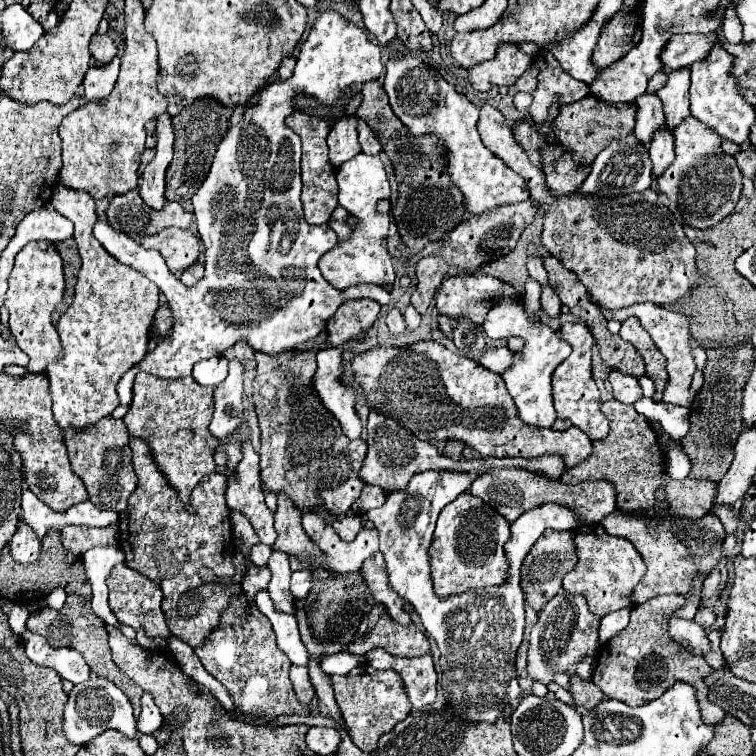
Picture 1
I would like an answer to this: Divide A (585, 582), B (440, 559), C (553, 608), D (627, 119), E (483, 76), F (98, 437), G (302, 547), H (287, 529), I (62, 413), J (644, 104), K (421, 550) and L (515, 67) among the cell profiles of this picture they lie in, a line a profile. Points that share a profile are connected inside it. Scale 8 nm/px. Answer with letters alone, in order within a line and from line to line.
A
B
C
D
E L
F
G H
I
J
K

